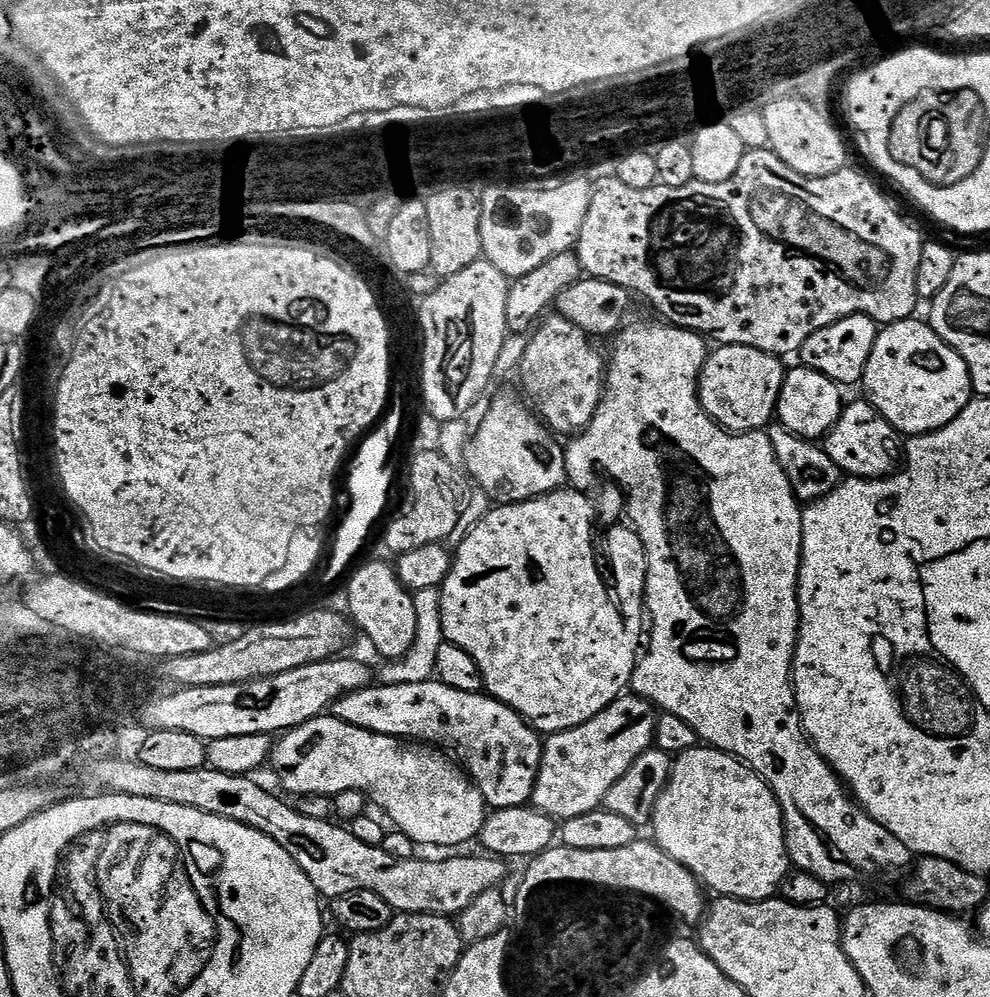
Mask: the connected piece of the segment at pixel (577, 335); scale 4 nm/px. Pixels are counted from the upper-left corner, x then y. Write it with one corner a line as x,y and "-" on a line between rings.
548,314
539,321
536,333
531,333
526,354
522,354
518,377
524,387
523,395
527,403
531,405
537,416
548,425
553,433
572,432
568,434
580,434
588,427
598,410
604,395
604,381
606,379
606,356
598,349
592,348
593,337
587,332
578,330
574,322
562,318
559,314

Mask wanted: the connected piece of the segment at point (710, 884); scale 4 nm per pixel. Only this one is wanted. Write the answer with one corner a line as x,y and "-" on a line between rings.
697,746
673,759
666,790
662,790
658,806
654,806
650,831
654,843
671,860
690,870
690,874
716,896
770,900
781,891
784,879
790,874
784,811
772,787
744,761
717,748

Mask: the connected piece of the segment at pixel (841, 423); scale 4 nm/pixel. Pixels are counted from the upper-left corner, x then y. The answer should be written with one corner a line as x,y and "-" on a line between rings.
864,398
854,401
853,404
851,401
845,407
838,422
829,430
828,435
823,437
822,447
840,467
841,473
862,480
887,476
902,460
901,433
897,432
894,426
890,426
890,422
882,418
878,409

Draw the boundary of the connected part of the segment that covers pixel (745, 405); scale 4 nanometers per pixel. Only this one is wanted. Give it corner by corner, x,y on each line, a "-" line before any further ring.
721,344
709,351
708,360
700,372
700,404
712,421
730,433
767,429
776,416
785,371
786,364
781,357
750,346

